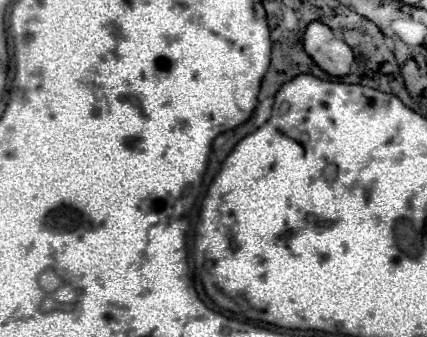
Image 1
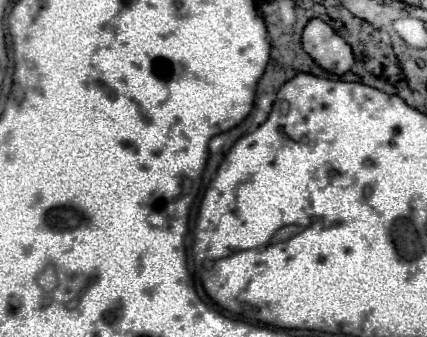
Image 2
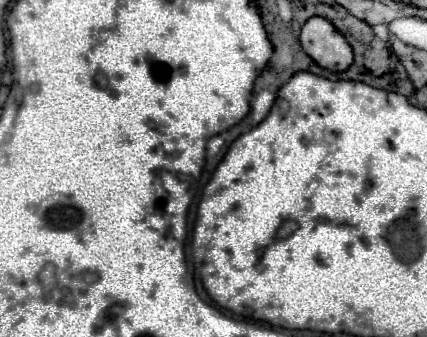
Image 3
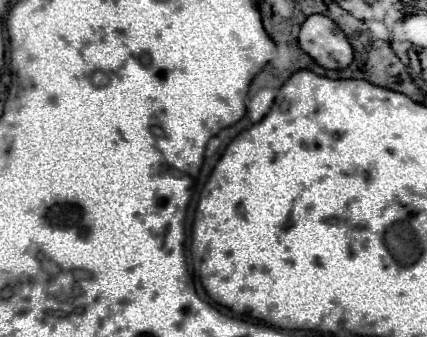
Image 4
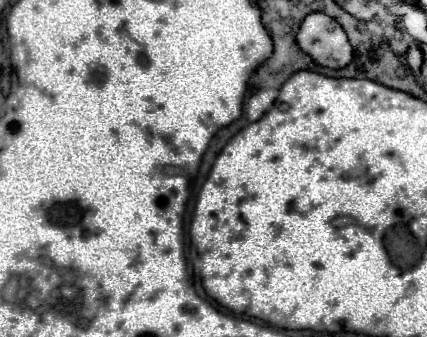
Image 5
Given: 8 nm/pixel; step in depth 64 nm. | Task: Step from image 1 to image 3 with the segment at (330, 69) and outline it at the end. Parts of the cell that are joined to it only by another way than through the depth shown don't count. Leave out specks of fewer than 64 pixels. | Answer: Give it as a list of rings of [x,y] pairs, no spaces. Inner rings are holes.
[[[312,16],[300,34],[302,50],[322,68],[342,72],[352,64],[352,48],[344,36],[322,16]]]

